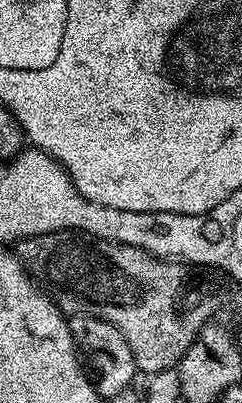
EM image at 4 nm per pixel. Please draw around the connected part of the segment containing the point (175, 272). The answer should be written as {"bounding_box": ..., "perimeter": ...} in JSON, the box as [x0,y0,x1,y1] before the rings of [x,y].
{"bounding_box":[16,231,218,377],"perimeter":[[[53,231],[36,237],[19,239],[16,254],[22,262],[22,268],[30,278],[49,295],[50,300],[62,310],[62,314],[87,315],[100,317],[124,335],[128,349],[132,351],[134,366],[143,376],[149,377],[161,370],[177,368],[186,350],[194,344],[194,338],[203,327],[207,326],[210,314],[214,311],[218,299],[214,294],[218,287],[214,283],[202,283],[195,291],[190,291],[182,299],[183,264],[178,261],[159,259],[149,255],[144,249],[109,243],[107,239],[95,239],[73,231]]]}

